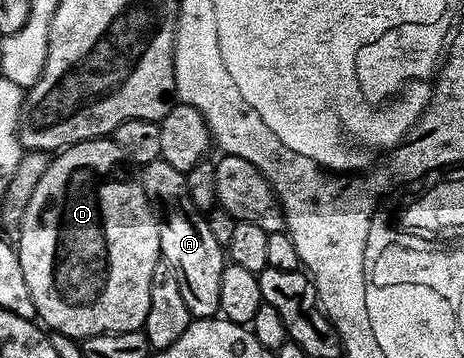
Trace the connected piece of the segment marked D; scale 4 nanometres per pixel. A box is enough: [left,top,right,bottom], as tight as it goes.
[16,137,162,340]

